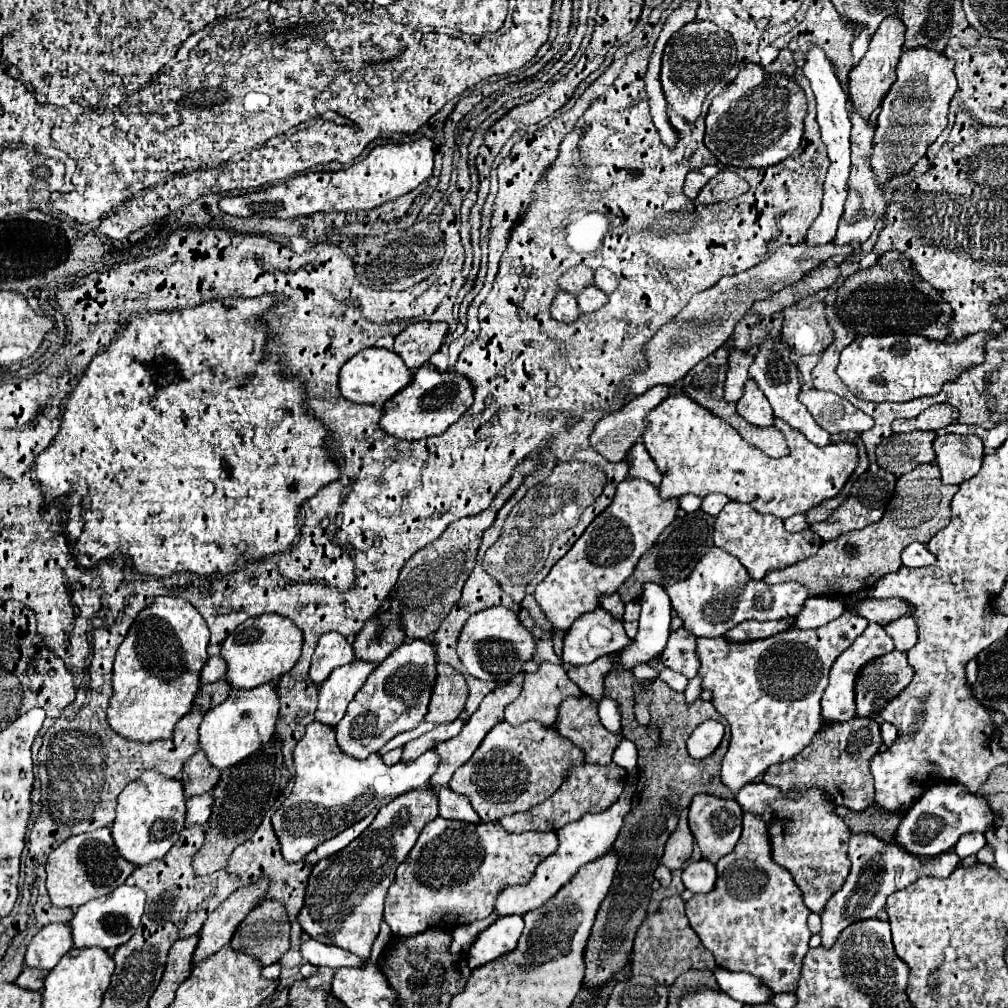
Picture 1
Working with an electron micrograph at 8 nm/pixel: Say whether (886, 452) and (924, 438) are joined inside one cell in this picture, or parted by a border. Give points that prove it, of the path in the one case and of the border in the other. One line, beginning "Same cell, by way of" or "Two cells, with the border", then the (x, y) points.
Same cell, by way of (903, 438)

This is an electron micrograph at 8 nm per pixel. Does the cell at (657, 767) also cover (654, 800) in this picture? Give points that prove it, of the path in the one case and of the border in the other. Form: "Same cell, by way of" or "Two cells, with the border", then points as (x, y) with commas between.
Same cell, by way of (654, 784)

